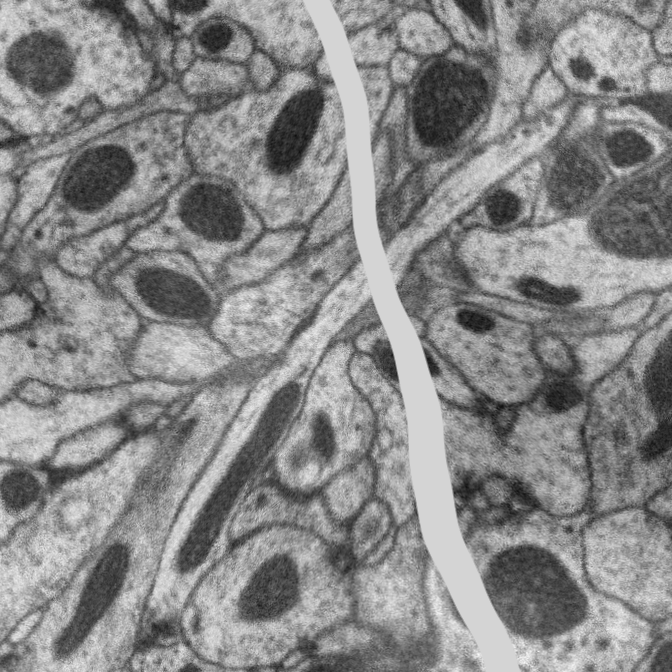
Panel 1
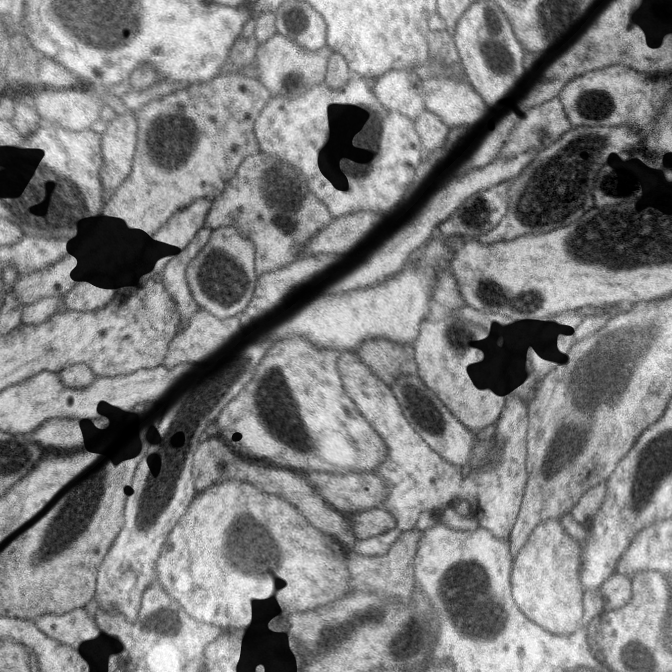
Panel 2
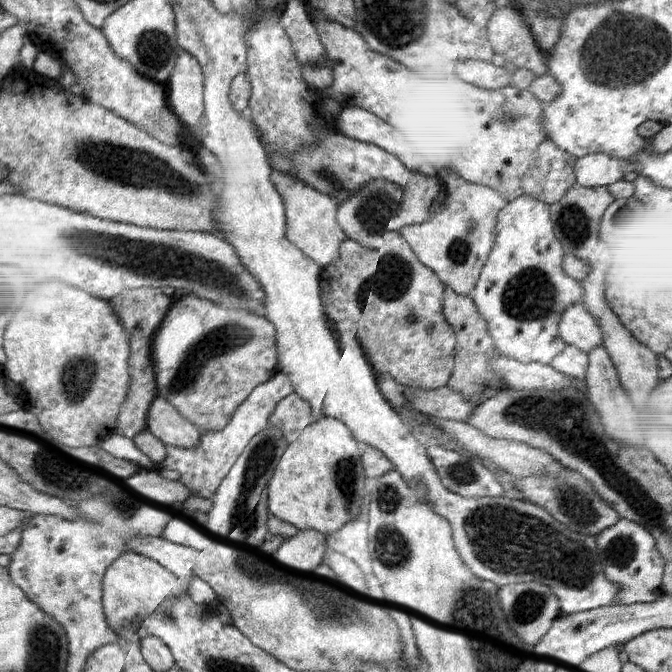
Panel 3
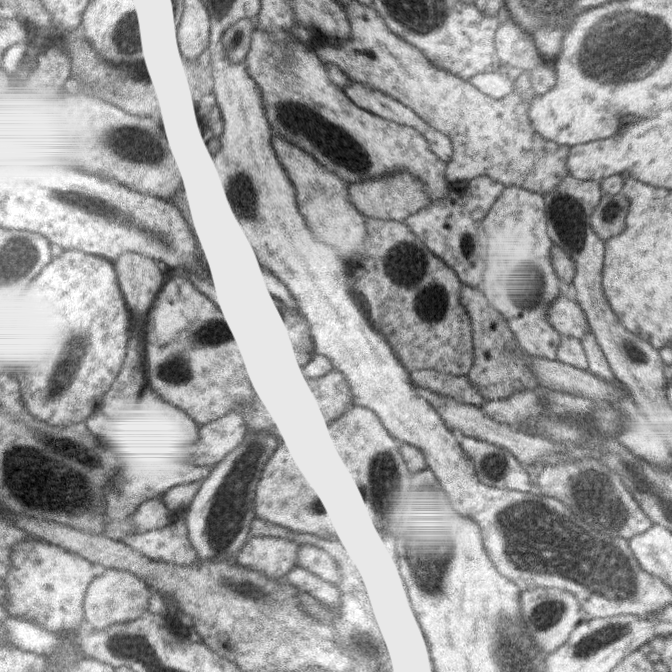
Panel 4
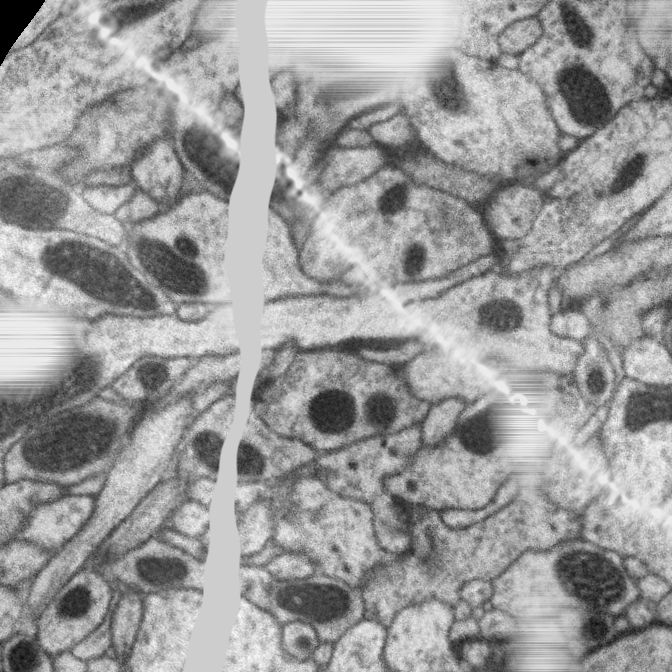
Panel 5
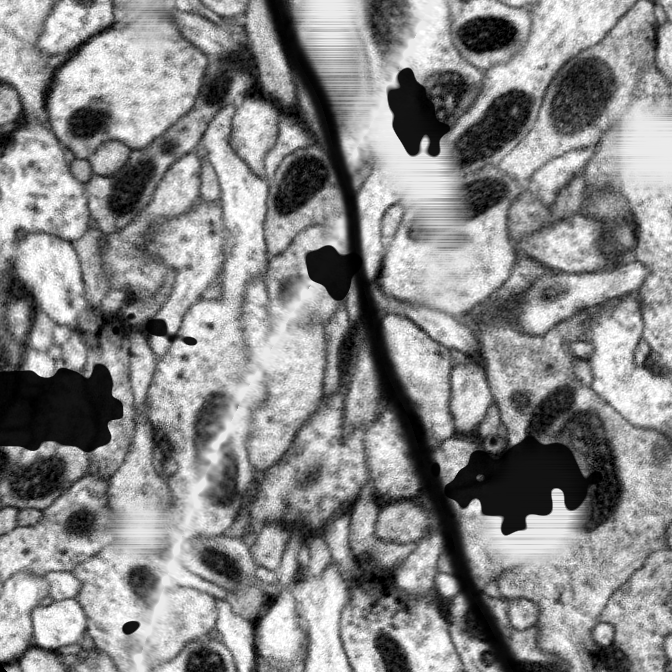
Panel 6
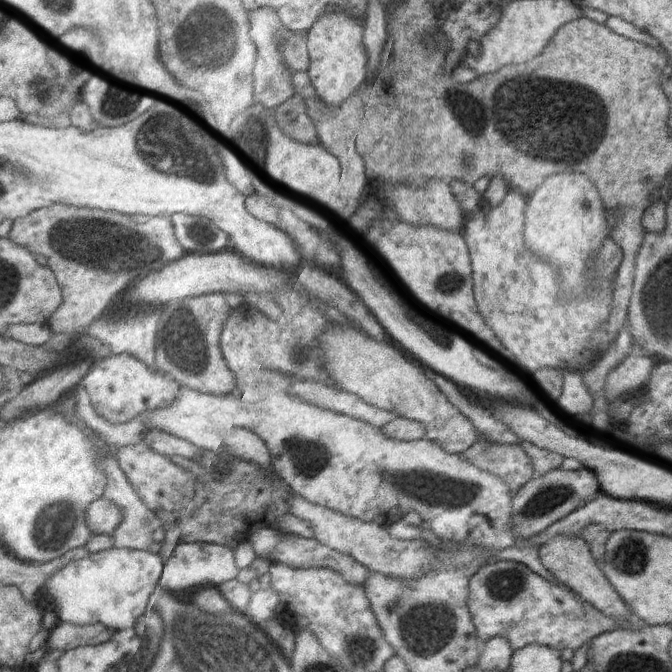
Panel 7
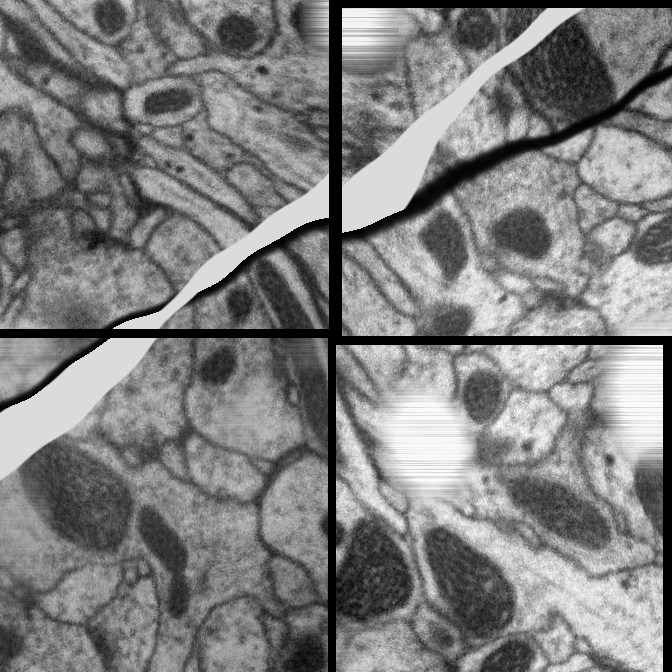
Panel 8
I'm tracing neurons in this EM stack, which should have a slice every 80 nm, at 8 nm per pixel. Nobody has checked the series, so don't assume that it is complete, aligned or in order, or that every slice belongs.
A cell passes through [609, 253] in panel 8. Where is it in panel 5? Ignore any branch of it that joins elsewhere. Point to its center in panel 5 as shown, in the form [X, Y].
[298, 640]

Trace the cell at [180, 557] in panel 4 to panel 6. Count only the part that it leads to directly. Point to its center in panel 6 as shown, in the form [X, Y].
[616, 328]

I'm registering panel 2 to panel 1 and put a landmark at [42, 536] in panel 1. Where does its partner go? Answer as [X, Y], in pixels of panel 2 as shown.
[23, 493]

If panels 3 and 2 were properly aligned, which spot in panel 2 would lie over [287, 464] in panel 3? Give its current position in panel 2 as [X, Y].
[456, 403]

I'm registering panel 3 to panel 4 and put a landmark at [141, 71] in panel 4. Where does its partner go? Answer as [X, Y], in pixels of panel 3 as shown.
[154, 96]

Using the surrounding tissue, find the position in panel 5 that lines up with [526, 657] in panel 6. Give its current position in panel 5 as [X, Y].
[555, 7]

